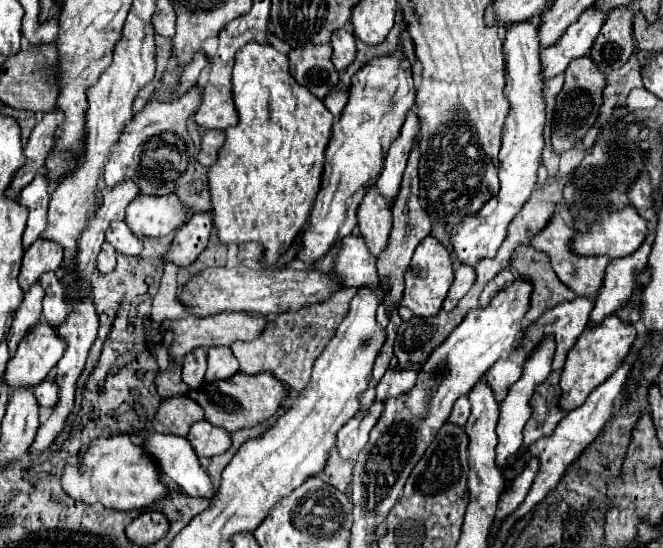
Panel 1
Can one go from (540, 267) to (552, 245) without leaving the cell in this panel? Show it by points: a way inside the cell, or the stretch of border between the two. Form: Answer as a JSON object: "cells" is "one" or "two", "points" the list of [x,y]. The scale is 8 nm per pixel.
{"cells":"two","points":[[532,246],[549,256],[553,271],[555,271],[557,277],[578,296]]}

